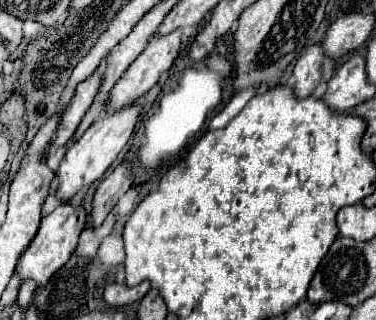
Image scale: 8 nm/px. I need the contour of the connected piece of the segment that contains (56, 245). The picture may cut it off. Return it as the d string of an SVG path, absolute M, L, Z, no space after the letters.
M61 202L49 216L45 216L37 236L33 238L29 248L23 252L23 258L19 258L19 262L17 262L17 274L21 276L21 280L33 278L39 286L45 286L49 282L49 278L75 252L77 240L79 240L79 234L83 232L83 228L85 228L85 222L87 222L87 212L85 212L83 204L73 206L71 202Z

